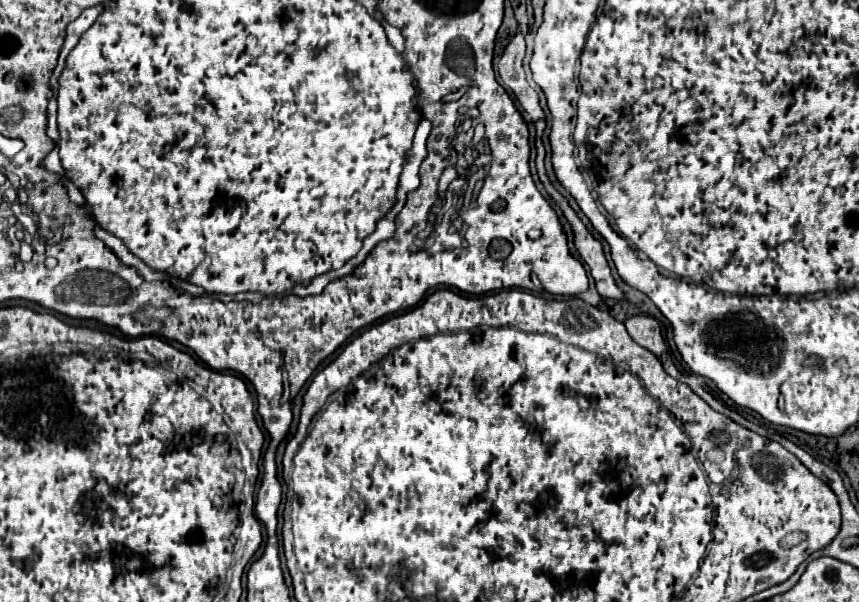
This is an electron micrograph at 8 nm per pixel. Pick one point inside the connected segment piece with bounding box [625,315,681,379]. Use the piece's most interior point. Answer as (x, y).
(645, 330)

